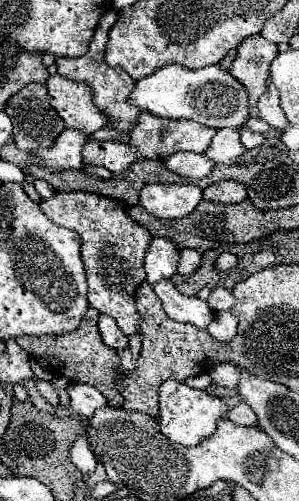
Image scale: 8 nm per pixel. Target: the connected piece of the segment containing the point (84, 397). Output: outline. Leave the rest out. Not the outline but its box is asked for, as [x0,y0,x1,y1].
[55,384,107,418]

